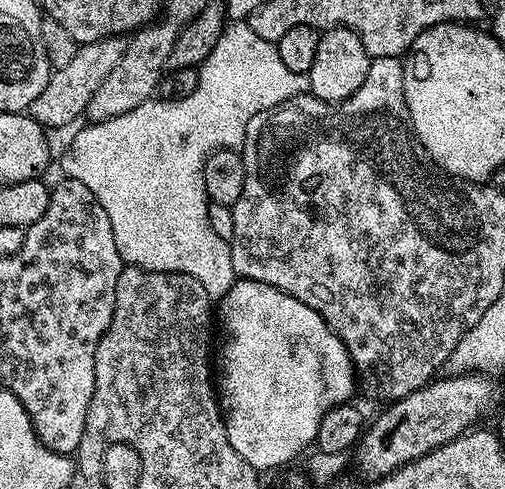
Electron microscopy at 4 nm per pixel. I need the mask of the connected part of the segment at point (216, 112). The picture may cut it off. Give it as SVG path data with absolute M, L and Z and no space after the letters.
M246 22L227 23L226 27L222 29L216 46L212 46L212 54L208 54L208 58L203 64L198 65L197 70L196 90L192 90L192 94L188 94L184 98L179 100L151 98L143 102L142 105L136 106L130 113L109 117L98 123L87 123L85 125L87 128L80 129L70 140L70 145L67 146L66 153L62 156L61 175L76 182L84 182L84 186L88 186L88 190L92 190L92 194L96 194L96 202L100 202L100 206L104 206L104 214L108 214L108 222L112 222L112 238L116 242L116 250L120 254L123 265L143 268L146 272L188 274L192 278L196 278L196 282L200 282L200 286L204 286L204 290L211 298L220 298L224 294L228 294L236 277L232 270L232 254L228 241L219 238L212 230L212 226L208 226L210 201L206 198L206 187L204 186L204 162L212 153L221 148L241 149L244 134L248 130L248 122L252 122L252 118L256 118L256 114L260 114L288 98L309 93L310 77L305 72L288 70L288 66L284 66L284 62L280 58L277 43L273 40L260 38L260 34L256 34L256 30L252 30L249 23Z

